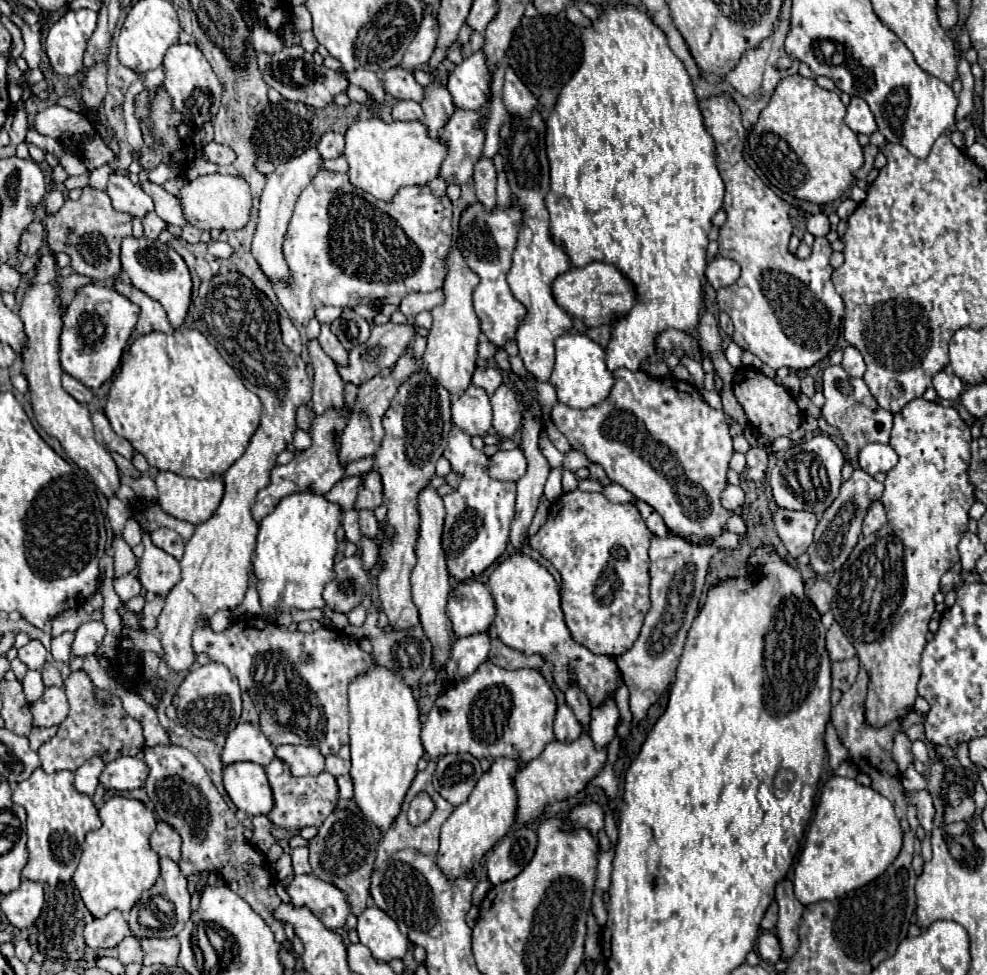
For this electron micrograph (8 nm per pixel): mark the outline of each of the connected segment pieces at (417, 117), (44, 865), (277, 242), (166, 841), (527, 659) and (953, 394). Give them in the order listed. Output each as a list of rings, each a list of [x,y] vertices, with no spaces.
[[[398,101],[392,109],[396,121],[424,121],[424,111],[416,101]]]
[[[36,769],[26,781],[18,783],[12,793],[12,801],[26,809],[26,834],[28,863],[22,869],[22,877],[36,883],[64,883],[70,881],[80,859],[84,835],[96,829],[98,811],[88,795],[82,795],[74,787],[72,771],[44,773]]]
[[[316,147],[304,151],[302,155],[280,163],[276,167],[276,171],[272,175],[268,175],[268,183],[266,189],[260,197],[260,215],[258,215],[258,225],[256,225],[256,233],[254,233],[254,241],[252,241],[252,255],[258,261],[262,273],[268,277],[270,283],[290,283],[292,281],[292,273],[288,269],[288,263],[284,261],[282,255],[282,241],[284,241],[284,233],[288,227],[288,221],[292,217],[294,211],[294,203],[300,197],[300,193],[304,191],[304,187],[312,181],[312,177],[322,169],[322,157],[318,153]]]
[[[158,821],[156,831],[150,837],[150,847],[158,857],[168,857],[172,861],[180,861],[180,835],[164,821]]]
[[[492,627],[488,629],[488,635],[490,635],[490,641],[492,641],[488,661],[492,661],[494,665],[500,665],[502,669],[540,669],[544,665],[540,655],[524,655],[520,651],[506,647],[496,637],[496,631]]]
[[[946,369],[940,371],[938,375],[934,375],[934,379],[932,379],[932,387],[936,389],[938,397],[950,399],[950,401],[954,401],[954,399],[962,393],[962,381],[960,381],[956,375],[946,373]]]

